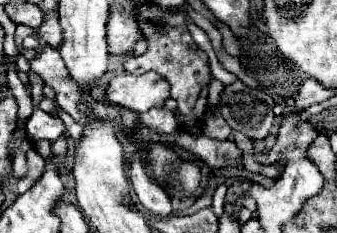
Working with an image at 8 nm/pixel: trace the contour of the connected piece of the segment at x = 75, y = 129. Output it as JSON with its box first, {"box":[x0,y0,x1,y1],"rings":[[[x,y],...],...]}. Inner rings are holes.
{"box":[59,110,81,144],"rings":[[[59,110],[59,118],[65,122],[65,128],[67,128],[69,136],[71,136],[73,142],[77,144],[77,136],[81,136],[81,126],[79,126],[67,112],[63,112],[63,110]]]}

